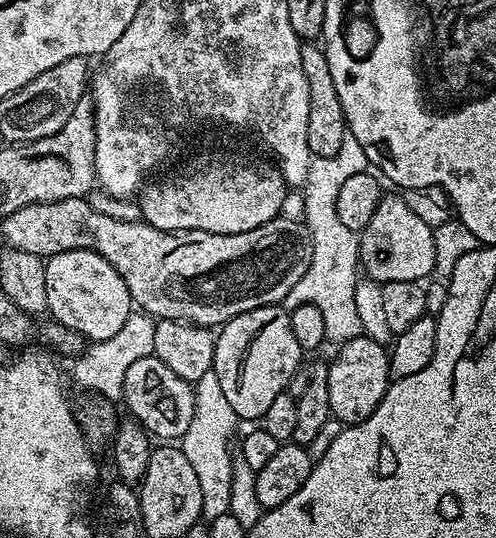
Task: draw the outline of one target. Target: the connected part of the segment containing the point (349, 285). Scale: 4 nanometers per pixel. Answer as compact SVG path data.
M347 133L334 156L314 157L308 167L307 179L301 186L305 201L302 220L312 241L311 261L302 278L285 296L283 307L291 311L299 306L315 306L323 317L327 332L325 338L334 345L345 344L363 335L354 295L359 280L360 236L340 222L335 200L343 182L366 172L369 166L363 147L352 134Z

